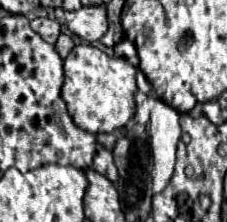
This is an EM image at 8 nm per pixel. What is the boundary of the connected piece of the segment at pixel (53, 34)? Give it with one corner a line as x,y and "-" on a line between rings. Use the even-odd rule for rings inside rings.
35,18
31,20
31,28
47,42
47,44
55,44
59,34
61,34
61,26
57,20
49,20
49,18

